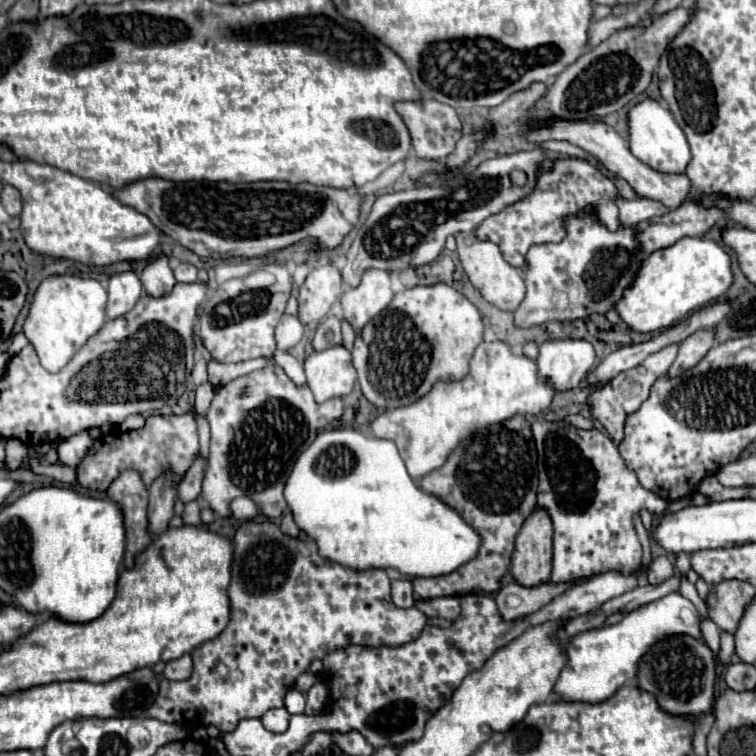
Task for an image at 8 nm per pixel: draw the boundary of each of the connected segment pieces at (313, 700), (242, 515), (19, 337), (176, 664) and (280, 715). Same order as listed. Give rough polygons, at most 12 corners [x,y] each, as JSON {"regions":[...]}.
{"regions":[[[318,681],[308,693],[306,711],[322,711],[328,689]],[[248,497],[230,503],[232,517],[248,521],[258,515],[258,507]],[[22,332],[11,339],[7,352],[12,357],[28,344]],[[190,655],[168,661],[162,673],[170,681],[184,681],[192,675]],[[268,709],[260,721],[268,731],[284,733],[290,713]]]}

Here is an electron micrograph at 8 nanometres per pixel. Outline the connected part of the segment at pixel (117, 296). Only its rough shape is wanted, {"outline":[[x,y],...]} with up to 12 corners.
{"outline":[[134,271],[112,275],[106,315],[126,315],[142,295]]}

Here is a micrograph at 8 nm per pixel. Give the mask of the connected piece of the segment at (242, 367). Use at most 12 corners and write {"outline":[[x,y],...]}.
{"outline":[[272,357],[224,365],[208,361],[208,379],[216,387],[272,363]]}

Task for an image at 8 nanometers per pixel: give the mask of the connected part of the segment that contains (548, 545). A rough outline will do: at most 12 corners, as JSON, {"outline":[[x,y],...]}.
{"outline":[[536,507],[524,521],[510,571],[518,583],[552,573],[552,521]]}

